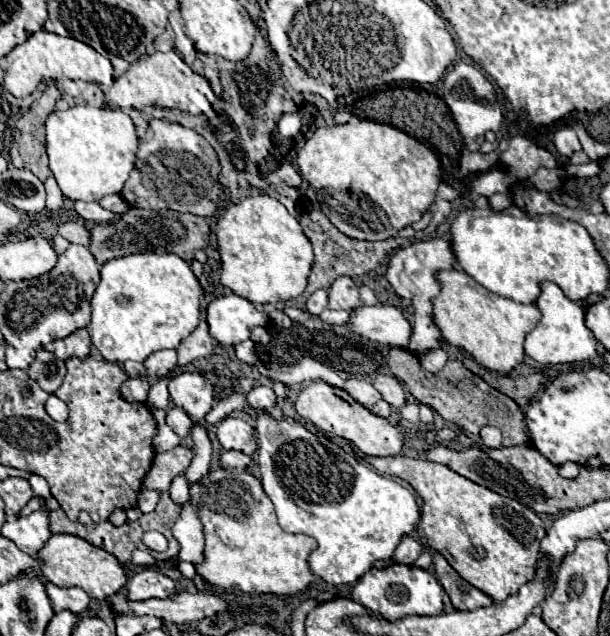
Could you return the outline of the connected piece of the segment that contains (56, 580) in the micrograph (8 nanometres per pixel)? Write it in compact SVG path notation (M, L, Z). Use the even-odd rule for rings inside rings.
M52 535L40 549L38 561L42 577L48 583L56 587L80 587L96 601L104 601L116 595L126 585L124 567L116 561L116 557L76 535Z

